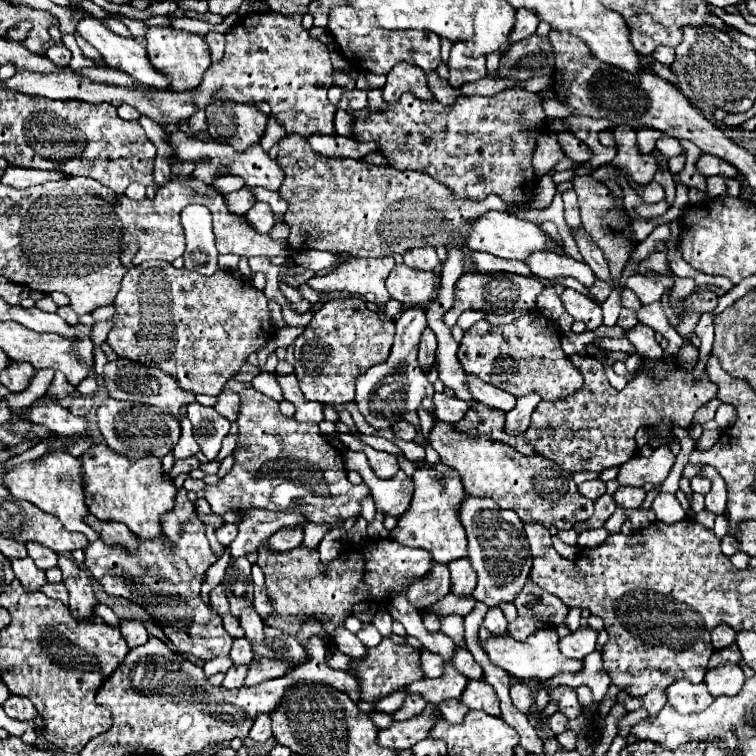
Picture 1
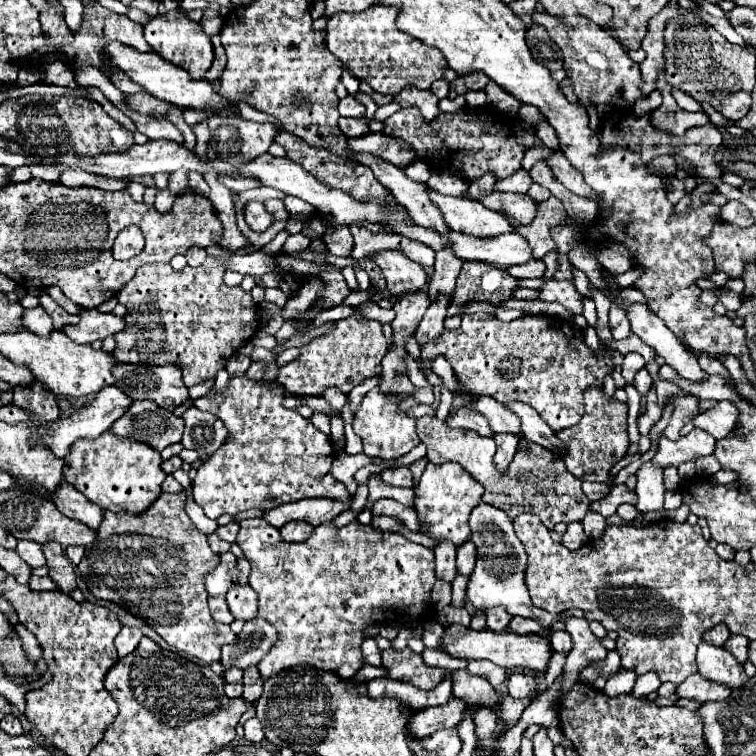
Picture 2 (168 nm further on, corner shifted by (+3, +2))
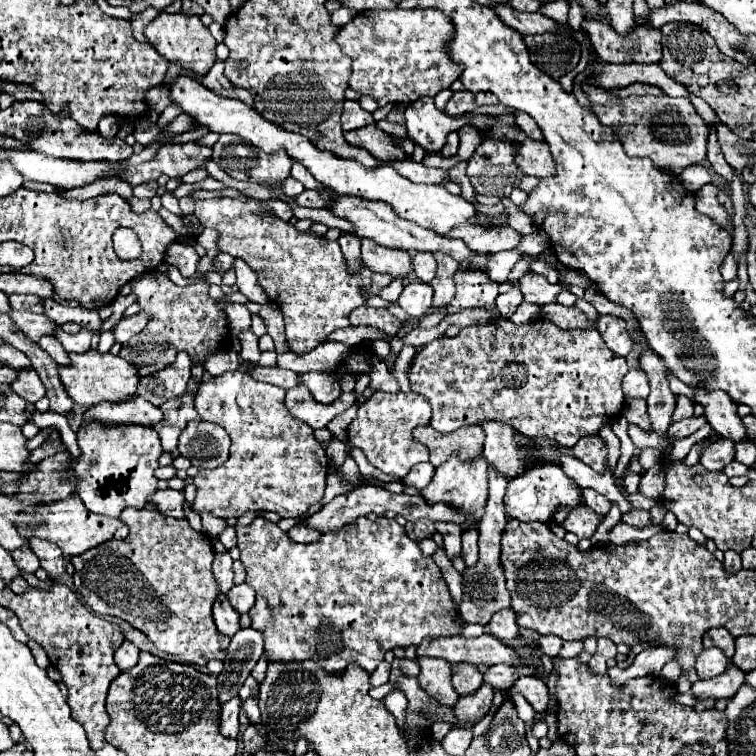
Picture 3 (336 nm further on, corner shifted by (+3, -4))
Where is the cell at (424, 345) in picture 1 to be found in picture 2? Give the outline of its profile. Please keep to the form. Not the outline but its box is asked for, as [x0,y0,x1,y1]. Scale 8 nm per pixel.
[415,294,451,344]

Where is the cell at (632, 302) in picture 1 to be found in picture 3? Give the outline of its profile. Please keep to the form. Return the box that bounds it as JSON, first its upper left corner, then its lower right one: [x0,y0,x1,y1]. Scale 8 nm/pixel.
[695,388,745,442]

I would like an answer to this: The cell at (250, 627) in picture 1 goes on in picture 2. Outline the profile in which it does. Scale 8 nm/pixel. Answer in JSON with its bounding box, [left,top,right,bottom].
[227,584,257,620]

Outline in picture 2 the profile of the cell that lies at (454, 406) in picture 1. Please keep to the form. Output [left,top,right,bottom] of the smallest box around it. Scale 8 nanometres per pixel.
[447,408,495,436]

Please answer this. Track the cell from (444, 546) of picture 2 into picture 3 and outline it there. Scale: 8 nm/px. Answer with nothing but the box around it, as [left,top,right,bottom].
[437,522,461,560]

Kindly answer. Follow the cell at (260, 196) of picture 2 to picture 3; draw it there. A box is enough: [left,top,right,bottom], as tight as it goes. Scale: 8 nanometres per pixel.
[295,190,331,209]

